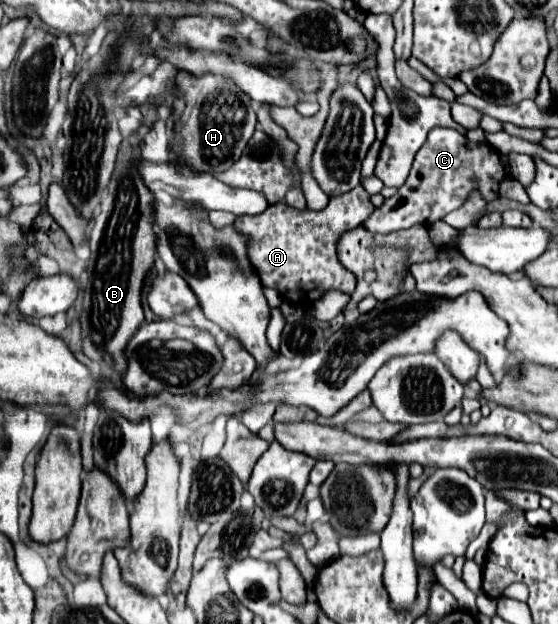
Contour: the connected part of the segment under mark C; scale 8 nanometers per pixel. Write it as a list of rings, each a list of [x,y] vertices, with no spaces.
[[[435,127],[417,151],[405,185],[399,187],[393,197],[385,199],[385,203],[371,213],[369,221],[361,225],[371,229],[371,233],[391,233],[419,223],[431,225],[459,209],[471,191],[479,191],[483,199],[493,201],[493,197],[499,197],[499,183],[505,179],[511,179],[509,155],[495,151],[489,143],[471,143],[455,129]]]

